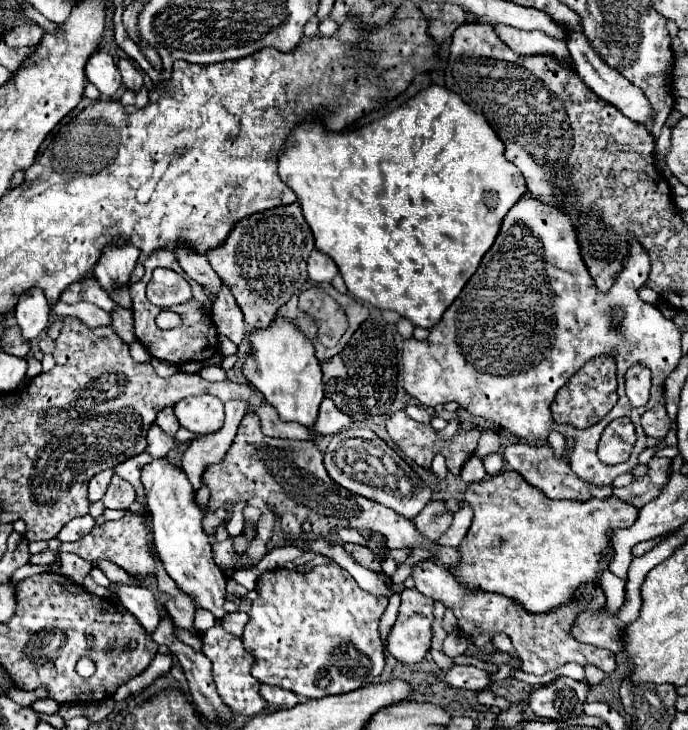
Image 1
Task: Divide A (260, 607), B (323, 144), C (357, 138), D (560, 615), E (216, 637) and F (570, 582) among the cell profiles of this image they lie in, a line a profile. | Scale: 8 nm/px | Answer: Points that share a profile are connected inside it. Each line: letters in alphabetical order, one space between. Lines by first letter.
A
B C
D
E
F

